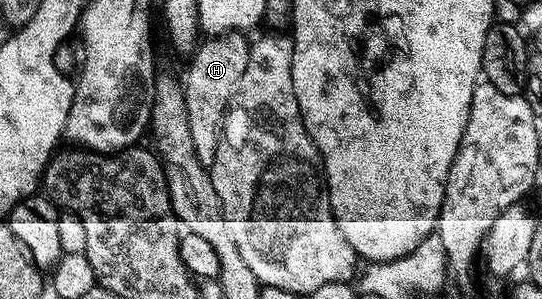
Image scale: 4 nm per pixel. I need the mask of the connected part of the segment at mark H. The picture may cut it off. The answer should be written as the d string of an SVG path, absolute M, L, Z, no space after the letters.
M242 32L222 33L218 37L208 37L196 47L195 53L190 57L191 62L187 68L183 83L185 86L185 102L187 110L187 127L191 130L191 146L195 146L195 154L204 168L212 169L215 150L219 146L221 137L221 124L225 121L225 111L229 108L231 98L239 86L239 78L247 68L250 41Z

